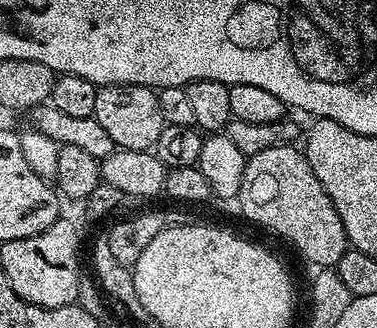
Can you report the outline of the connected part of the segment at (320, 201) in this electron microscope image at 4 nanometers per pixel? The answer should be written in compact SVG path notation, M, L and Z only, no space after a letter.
M292 145L270 147L247 158L238 204L246 220L289 241L306 260L313 261L313 266L335 267L350 248L342 219L338 219L334 203L330 203L326 187L318 183L308 158Z

